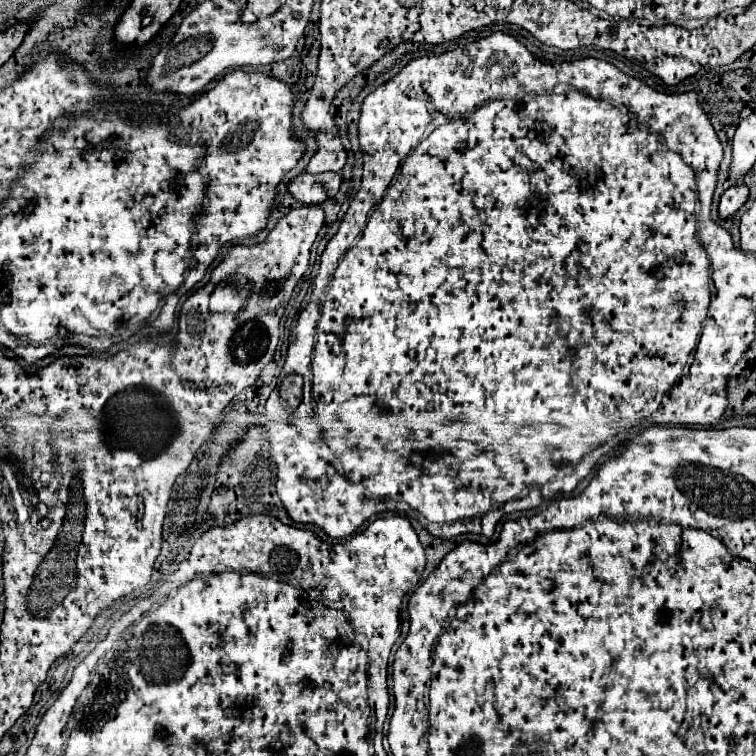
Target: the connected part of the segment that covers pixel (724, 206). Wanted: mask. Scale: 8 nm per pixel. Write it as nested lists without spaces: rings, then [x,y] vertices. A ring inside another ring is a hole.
[[[734,185],[728,191],[724,191],[724,195],[720,199],[720,207],[718,207],[720,217],[726,219],[726,217],[734,215],[748,201],[748,195],[750,195],[750,191],[746,185]]]

